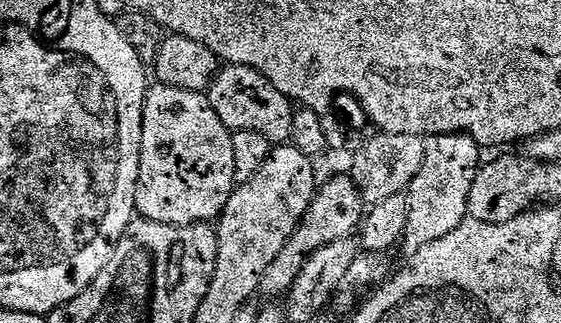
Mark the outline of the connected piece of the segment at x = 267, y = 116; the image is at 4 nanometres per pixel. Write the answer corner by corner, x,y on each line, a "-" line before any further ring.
232,65
222,67
209,84
207,95
210,106
227,130
257,132
275,146
284,145
290,139
294,105
255,69

